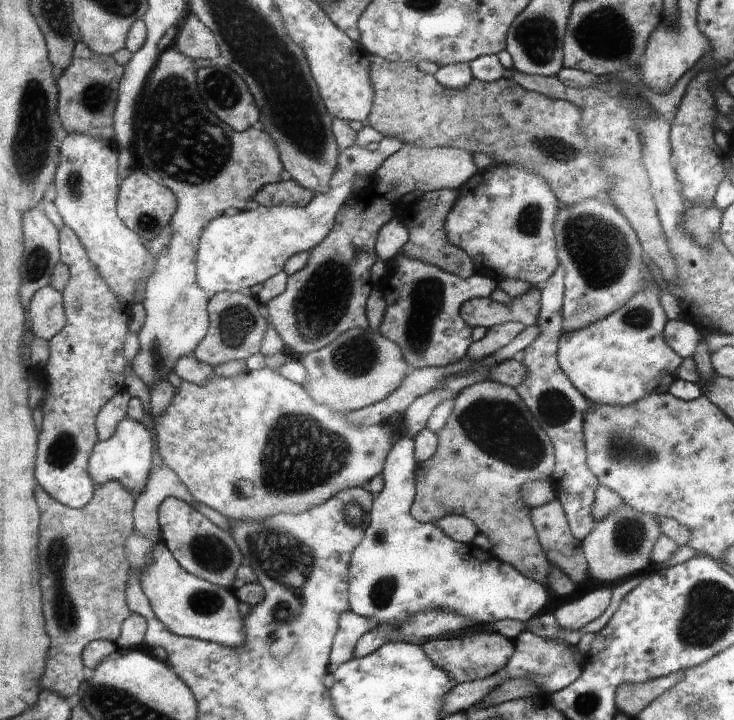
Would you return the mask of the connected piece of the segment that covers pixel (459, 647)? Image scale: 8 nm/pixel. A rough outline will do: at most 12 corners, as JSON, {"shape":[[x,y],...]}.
{"shape":[[484,631],[424,641],[457,683],[504,670],[514,640]]}

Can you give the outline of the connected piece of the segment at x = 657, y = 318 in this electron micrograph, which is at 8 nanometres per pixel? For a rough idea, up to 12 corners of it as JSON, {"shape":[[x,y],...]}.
{"shape":[[659,292],[562,332],[560,368],[586,400],[668,393],[684,358]]}

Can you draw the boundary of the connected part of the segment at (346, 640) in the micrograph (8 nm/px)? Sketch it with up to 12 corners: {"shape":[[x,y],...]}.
{"shape":[[352,610],[339,620],[328,673],[354,659],[358,639],[375,623]]}

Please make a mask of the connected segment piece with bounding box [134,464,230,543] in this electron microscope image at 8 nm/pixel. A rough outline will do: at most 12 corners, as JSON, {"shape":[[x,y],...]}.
{"shape":[[166,464],[152,468],[135,497],[136,532],[161,542],[157,512],[168,497],[185,501],[220,528],[230,520],[195,500]]}

